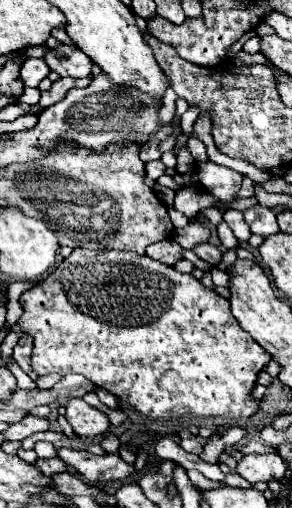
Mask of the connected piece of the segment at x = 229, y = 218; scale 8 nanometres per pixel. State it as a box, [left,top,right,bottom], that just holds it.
[224,209,252,241]

